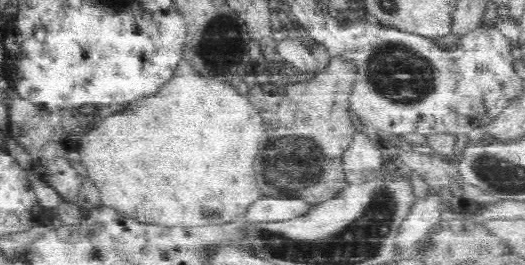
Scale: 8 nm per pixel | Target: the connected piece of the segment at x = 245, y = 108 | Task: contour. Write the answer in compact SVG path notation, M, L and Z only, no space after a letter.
M180 61L175 70L174 78L162 86L154 96L150 98L138 98L132 101L126 110L122 109L107 116L97 127L94 127L82 140L77 151L81 156L81 163L87 168L91 184L100 192L102 205L112 206L119 210L126 218L131 218L143 225L160 225L163 227L192 227L224 224L224 220L196 220L196 216L238 216L238 212L262 198L262 192L256 184L256 172L254 172L254 160L258 154L260 138L264 136L264 121L258 111L252 106L248 96L239 94L235 84L206 80L201 74L196 74L188 61Z

